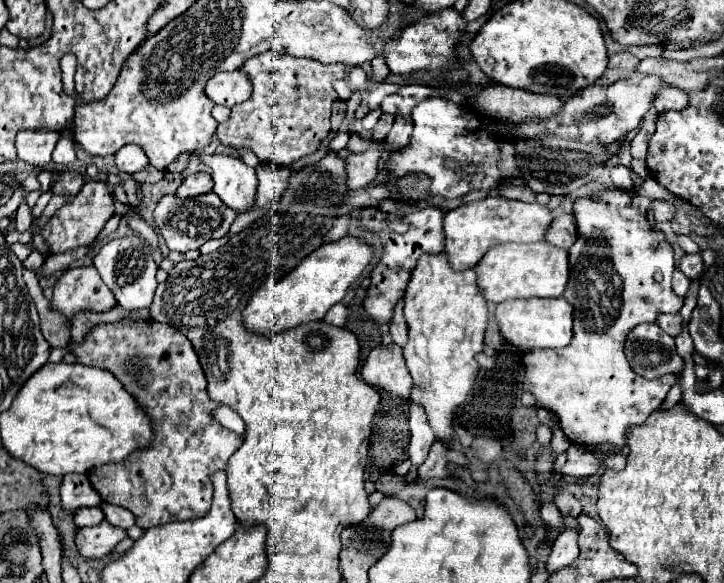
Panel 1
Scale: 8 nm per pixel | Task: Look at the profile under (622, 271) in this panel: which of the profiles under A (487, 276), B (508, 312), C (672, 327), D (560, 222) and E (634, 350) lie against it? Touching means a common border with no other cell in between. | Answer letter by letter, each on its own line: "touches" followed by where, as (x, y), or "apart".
A: touches (569, 273)
B: touches (572, 330)
C: touches (666, 312)
D: touches (576, 230)
E: touches (629, 362)

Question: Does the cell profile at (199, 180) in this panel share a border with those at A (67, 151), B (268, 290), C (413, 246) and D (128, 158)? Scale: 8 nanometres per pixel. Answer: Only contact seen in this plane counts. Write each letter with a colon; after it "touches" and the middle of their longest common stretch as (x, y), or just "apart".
A: apart
B: apart
C: apart
D: apart

